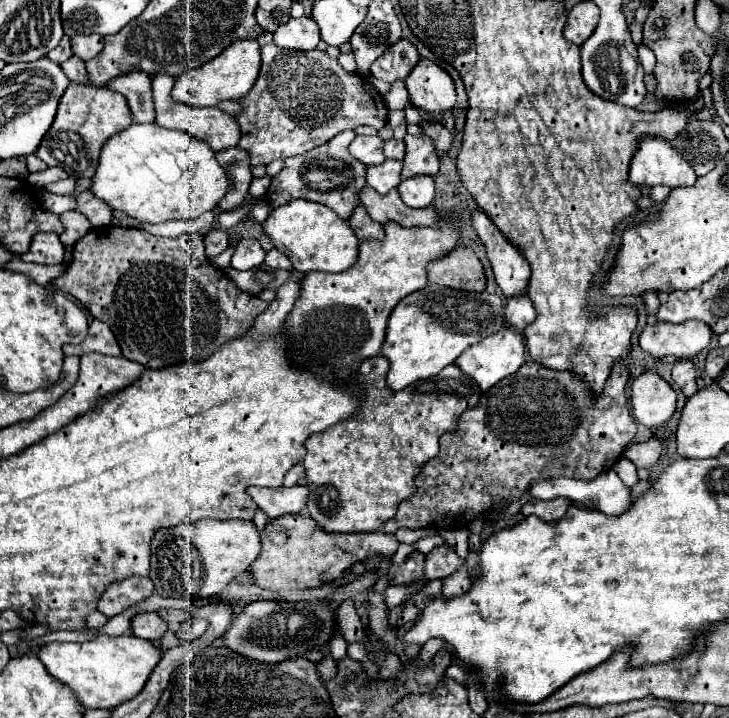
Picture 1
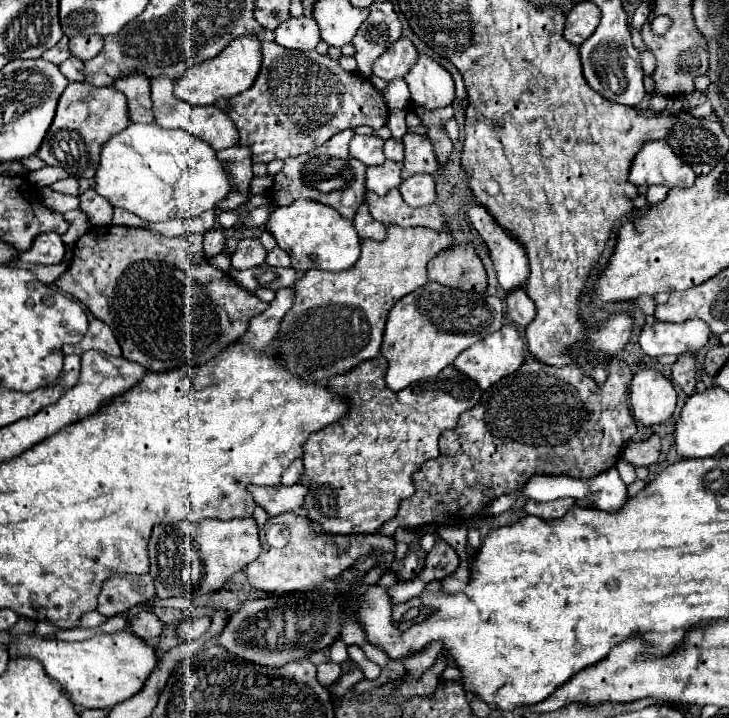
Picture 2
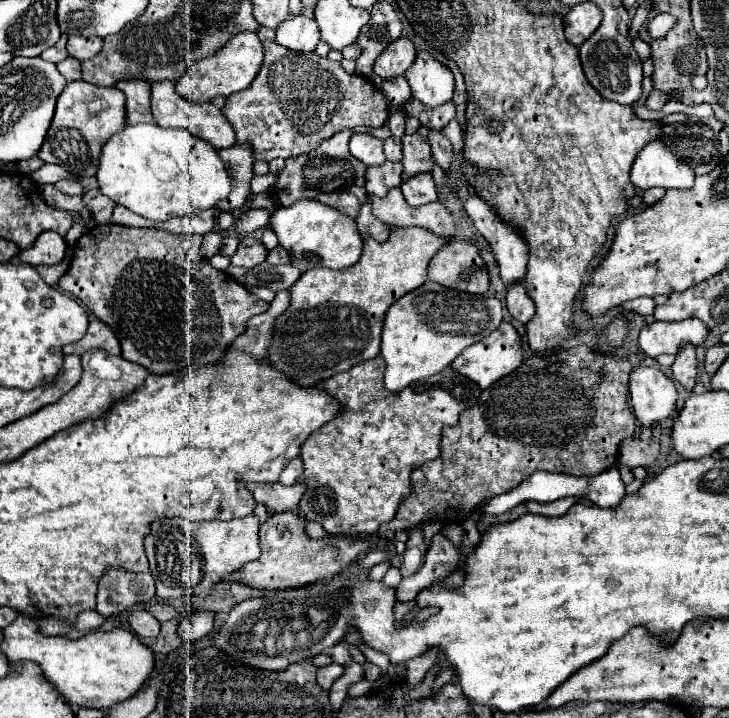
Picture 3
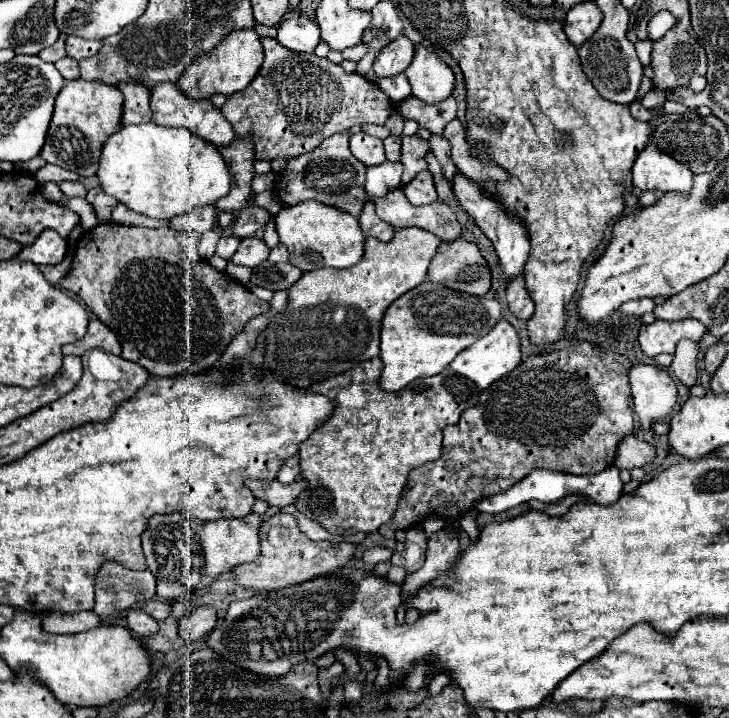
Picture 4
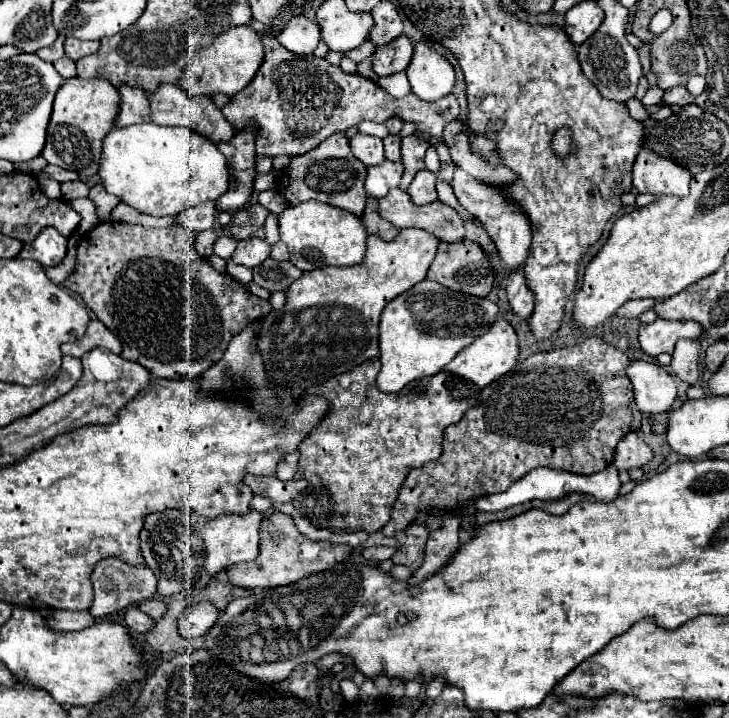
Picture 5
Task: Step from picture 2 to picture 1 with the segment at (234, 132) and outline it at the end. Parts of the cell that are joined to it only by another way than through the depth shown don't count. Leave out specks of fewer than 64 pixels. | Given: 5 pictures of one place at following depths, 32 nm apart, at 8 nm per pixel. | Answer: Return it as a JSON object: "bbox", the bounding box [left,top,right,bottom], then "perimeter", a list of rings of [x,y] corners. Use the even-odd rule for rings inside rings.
{"bbox":[152,74,240,152],"perimeter":[[[158,74],[152,78],[152,90],[154,90],[154,104],[156,104],[156,124],[162,128],[172,128],[172,130],[182,130],[198,140],[204,140],[210,144],[210,148],[214,152],[226,150],[226,148],[234,148],[240,142],[240,126],[236,122],[234,116],[222,112],[220,108],[194,108],[194,106],[186,106],[186,104],[176,104],[170,98],[170,90],[172,90],[174,78],[168,74]]]}

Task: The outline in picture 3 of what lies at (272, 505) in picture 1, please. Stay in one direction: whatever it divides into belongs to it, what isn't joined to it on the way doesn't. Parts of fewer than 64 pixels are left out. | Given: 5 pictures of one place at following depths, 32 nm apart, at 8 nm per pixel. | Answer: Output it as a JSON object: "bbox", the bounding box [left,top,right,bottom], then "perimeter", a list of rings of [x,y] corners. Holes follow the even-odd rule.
{"bbox":[248,482,306,514],"perimeter":[[[296,482],[292,486],[284,484],[248,484],[248,490],[252,492],[254,500],[258,504],[264,504],[270,514],[298,510],[298,504],[302,500],[302,494],[306,492],[306,484]]]}

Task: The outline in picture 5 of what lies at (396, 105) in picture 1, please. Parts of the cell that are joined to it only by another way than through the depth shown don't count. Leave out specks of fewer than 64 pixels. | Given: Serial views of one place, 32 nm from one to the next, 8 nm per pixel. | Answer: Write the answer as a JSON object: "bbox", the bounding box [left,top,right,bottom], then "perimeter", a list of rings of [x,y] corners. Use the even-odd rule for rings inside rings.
{"bbox":[378,72,410,98],"perimeter":[[[400,72],[398,76],[390,76],[390,78],[380,78],[378,86],[388,92],[392,98],[404,98],[406,94],[410,94],[410,84],[404,72]]]}

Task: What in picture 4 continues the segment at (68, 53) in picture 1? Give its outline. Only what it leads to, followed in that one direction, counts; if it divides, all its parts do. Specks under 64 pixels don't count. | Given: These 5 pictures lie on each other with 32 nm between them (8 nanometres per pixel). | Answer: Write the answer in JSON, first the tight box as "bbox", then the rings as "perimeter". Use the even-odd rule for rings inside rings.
{"bbox":[38,34,66,62],"perimeter":[[[60,34],[60,38],[56,40],[56,44],[54,44],[54,46],[50,46],[50,48],[46,48],[46,50],[42,50],[38,56],[40,56],[44,62],[58,62],[60,58],[64,58],[64,56],[66,56],[64,42],[66,42],[66,36],[64,36],[64,34]]]}

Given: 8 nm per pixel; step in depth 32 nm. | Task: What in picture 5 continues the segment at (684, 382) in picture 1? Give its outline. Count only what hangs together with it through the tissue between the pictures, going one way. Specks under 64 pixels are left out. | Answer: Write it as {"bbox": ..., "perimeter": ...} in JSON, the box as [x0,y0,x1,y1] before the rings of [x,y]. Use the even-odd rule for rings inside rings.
{"bbox":[672,340,700,384],"perimeter":[[[678,340],[676,350],[672,354],[672,370],[674,374],[686,382],[696,384],[698,380],[698,354],[700,354],[700,342],[698,340]]]}

